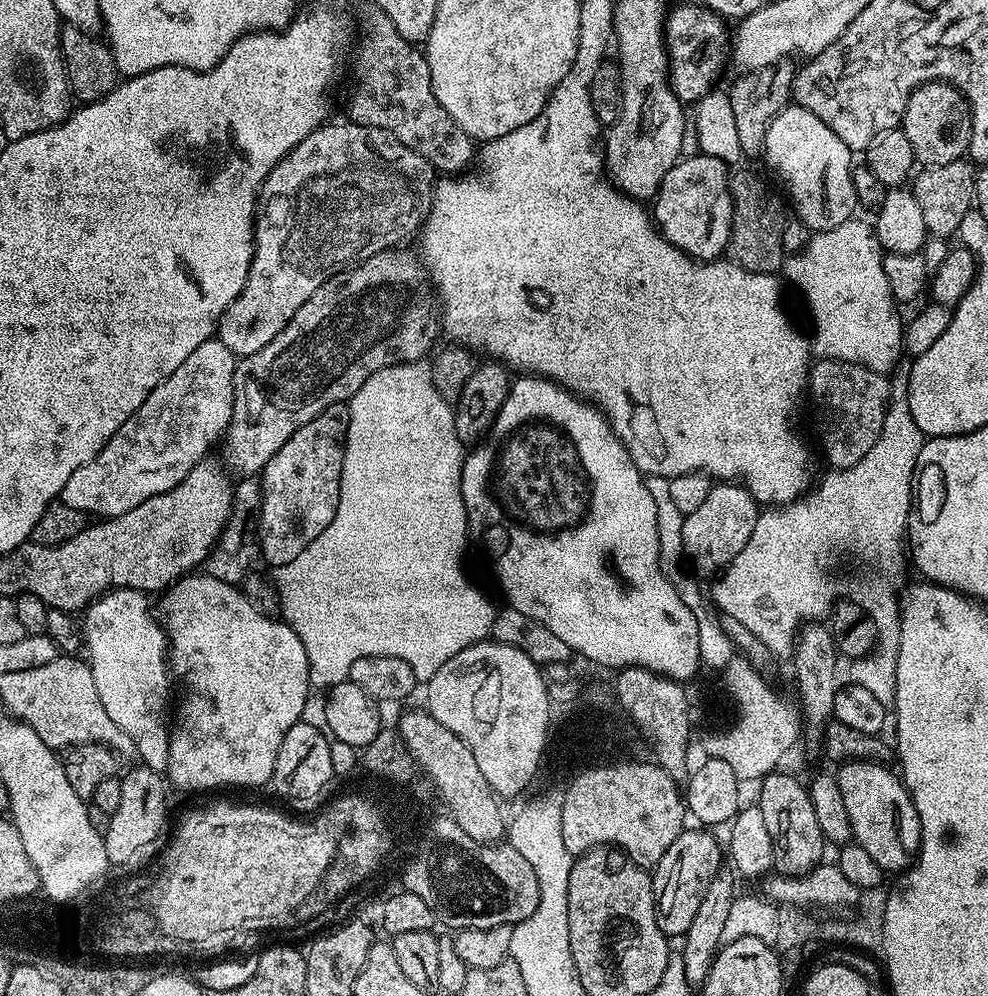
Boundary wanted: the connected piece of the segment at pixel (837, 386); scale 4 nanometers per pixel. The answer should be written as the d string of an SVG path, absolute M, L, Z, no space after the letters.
M817 359L810 368L810 385L812 384L812 404L816 407L816 424L820 427L820 444L824 447L824 456L833 469L839 470L854 466L862 454L870 451L870 446L878 442L882 434L882 422L886 418L890 384L883 375L868 374L865 380L852 380L847 367L838 360Z

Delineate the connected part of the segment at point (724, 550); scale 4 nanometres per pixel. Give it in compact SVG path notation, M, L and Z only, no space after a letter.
M739 482L713 483L710 494L694 510L694 514L685 516L682 528L682 540L684 542L684 555L687 563L692 564L691 571L716 572L728 567L728 564L750 542L750 534L754 534L754 526L758 522L762 508L756 499L748 493L748 489Z

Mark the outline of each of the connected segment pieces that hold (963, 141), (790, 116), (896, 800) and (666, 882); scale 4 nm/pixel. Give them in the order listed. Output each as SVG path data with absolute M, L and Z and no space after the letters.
M930 80L912 89L906 102L902 131L910 138L917 161L921 165L945 164L961 159L972 146L972 108L964 93L942 80Z
M789 106L782 109L770 122L770 130L766 130L766 142L762 160L776 171L778 179L784 183L787 199L796 203L794 216L800 219L811 229L813 233L834 230L834 226L842 226L842 222L853 219L857 211L856 195L854 194L854 182L852 181L852 169L854 167L854 153L851 148L826 126L826 122L817 120L810 110L799 106Z
M851 760L839 765L840 772L837 771L835 777L838 790L842 790L842 799L846 801L846 814L850 814L853 841L860 844L862 850L867 850L885 873L900 874L912 867L916 855L920 852L920 819L903 779L887 767L887 763L874 760Z
M692 826L680 833L678 838L674 838L674 846L662 854L662 858L656 863L654 869L654 888L658 893L656 897L656 921L658 926L669 938L682 938L690 930L690 922L694 922L694 913L698 910L702 898L706 898L706 886L720 872L722 867L722 844L711 836L711 831L705 830L700 826Z

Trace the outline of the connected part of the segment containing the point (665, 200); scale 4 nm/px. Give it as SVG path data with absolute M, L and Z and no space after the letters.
M685 155L670 169L666 178L662 178L654 197L654 223L660 229L660 235L684 255L697 262L719 260L725 255L731 238L730 168L713 156L695 155Z

